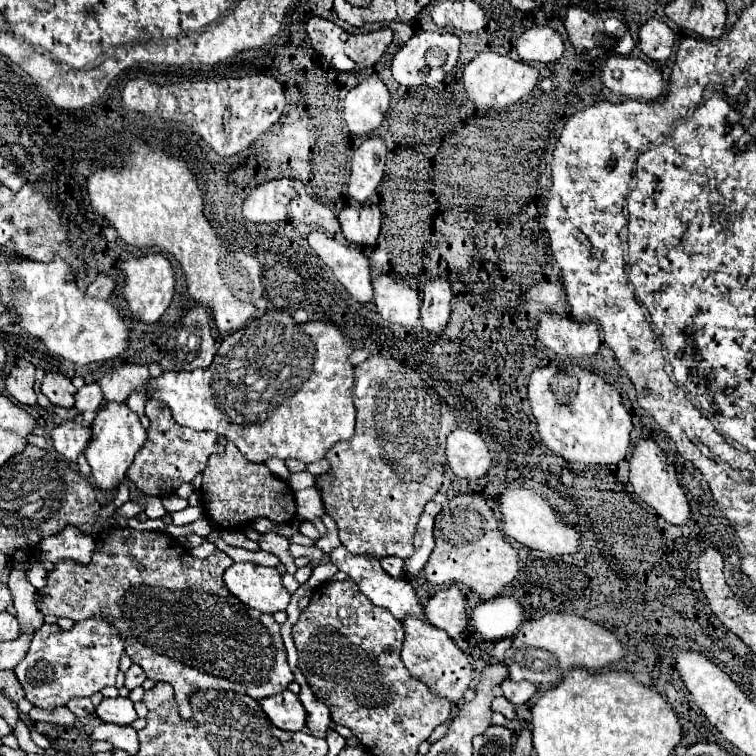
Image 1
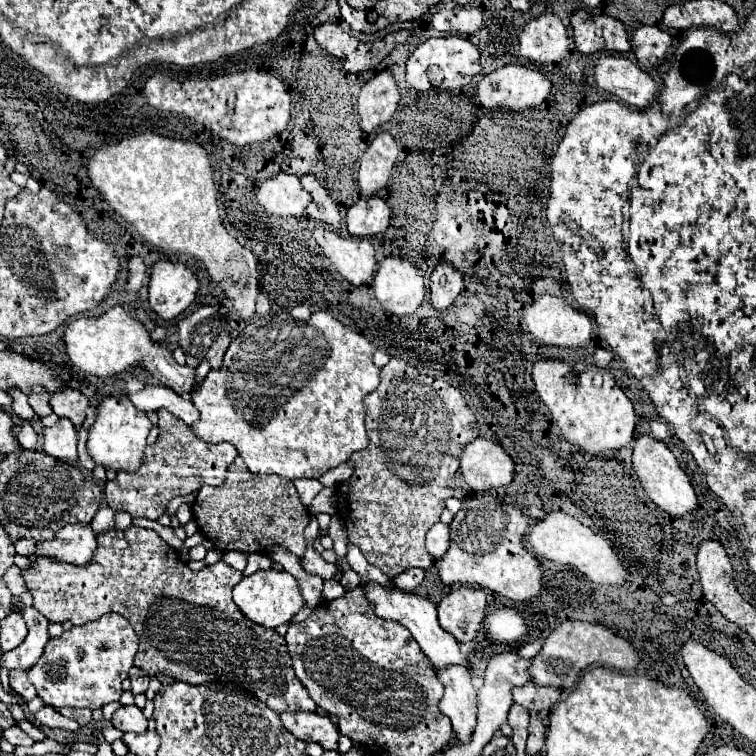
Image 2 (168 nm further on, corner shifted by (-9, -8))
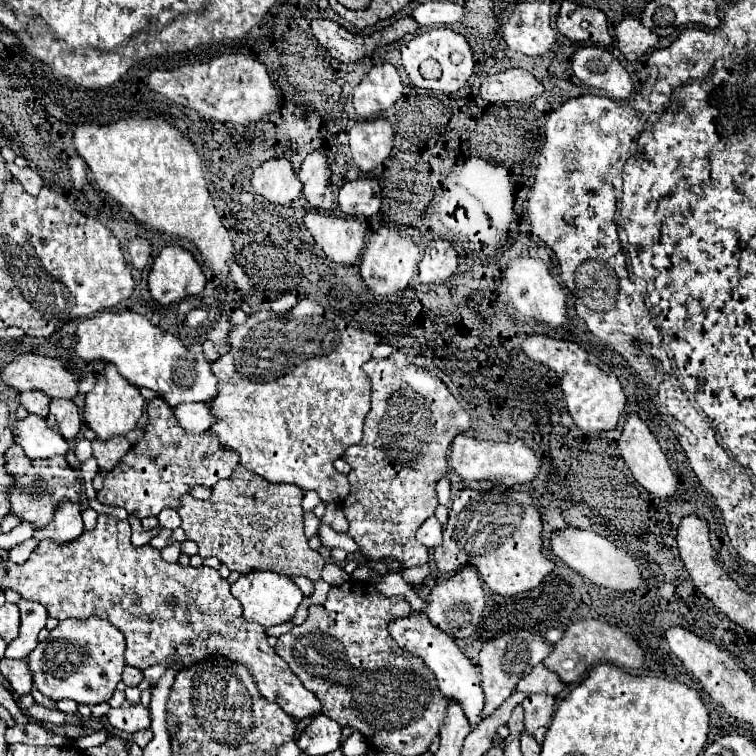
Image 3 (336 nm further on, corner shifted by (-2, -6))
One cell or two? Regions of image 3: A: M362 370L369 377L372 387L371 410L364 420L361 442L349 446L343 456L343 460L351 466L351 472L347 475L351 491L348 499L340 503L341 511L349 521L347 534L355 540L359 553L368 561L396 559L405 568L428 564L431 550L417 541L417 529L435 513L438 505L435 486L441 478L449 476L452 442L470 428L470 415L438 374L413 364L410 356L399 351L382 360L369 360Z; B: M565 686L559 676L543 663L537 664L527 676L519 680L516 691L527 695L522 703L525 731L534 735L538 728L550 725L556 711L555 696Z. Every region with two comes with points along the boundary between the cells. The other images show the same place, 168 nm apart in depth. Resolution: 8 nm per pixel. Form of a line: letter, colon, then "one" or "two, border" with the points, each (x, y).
A: one
B: two, border (527, 695), (541, 692), (555, 695)

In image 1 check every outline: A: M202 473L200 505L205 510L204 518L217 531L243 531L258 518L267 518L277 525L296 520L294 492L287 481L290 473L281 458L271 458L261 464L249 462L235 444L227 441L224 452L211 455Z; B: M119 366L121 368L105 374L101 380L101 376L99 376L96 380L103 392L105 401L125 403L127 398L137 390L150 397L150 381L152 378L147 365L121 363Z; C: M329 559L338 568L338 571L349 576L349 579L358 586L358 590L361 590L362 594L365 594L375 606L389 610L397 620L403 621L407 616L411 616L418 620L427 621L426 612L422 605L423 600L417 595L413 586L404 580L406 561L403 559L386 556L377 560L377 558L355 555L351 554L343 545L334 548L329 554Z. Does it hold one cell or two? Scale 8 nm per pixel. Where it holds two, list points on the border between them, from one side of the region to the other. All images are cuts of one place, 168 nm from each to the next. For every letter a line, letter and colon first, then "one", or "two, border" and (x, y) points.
A: two, border (264, 463), (270, 471), (286, 481)
B: one
C: two, border (380, 560), (379, 565), (386, 573), (392, 577), (403, 578)

